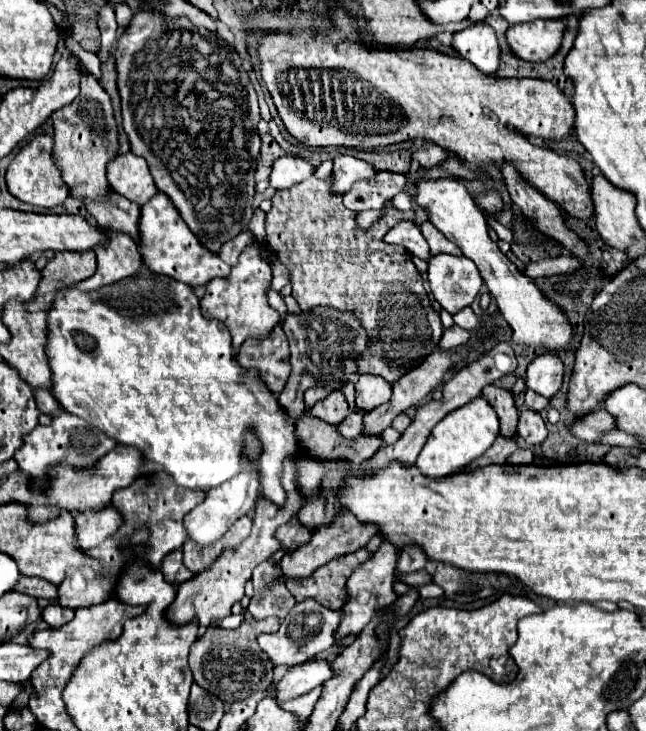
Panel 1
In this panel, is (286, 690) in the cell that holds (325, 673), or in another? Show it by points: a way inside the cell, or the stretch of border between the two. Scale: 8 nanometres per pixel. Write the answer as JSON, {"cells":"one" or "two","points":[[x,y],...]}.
{"cells":"one","points":[[304,676]]}

